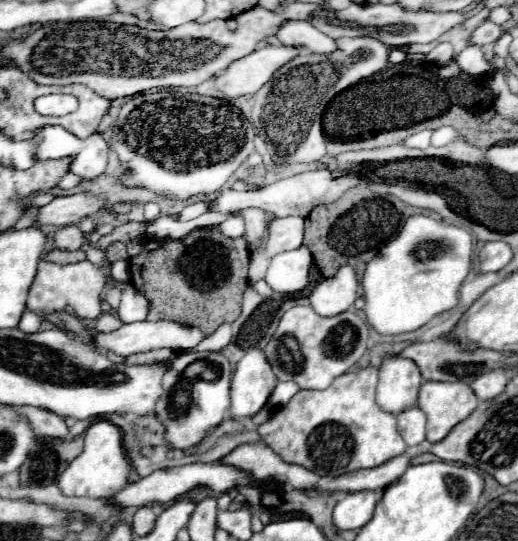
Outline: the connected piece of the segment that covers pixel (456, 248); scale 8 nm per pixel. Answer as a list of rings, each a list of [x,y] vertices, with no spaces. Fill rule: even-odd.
[[[408,216],[400,234],[376,254],[364,272],[364,312],[370,326],[380,334],[404,334],[422,328],[436,314],[452,310],[458,304],[458,290],[472,268],[474,236],[462,226],[446,224],[430,216]],[[420,242],[440,242],[444,250],[428,262],[420,262],[414,254]]]

